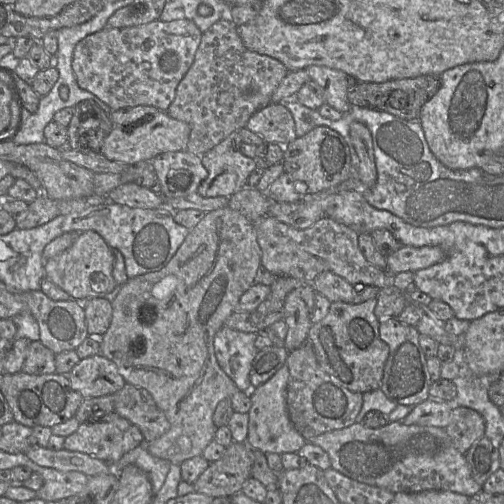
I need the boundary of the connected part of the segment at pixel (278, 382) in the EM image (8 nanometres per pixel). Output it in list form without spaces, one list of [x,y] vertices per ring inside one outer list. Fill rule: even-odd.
[[[286,363],[265,383],[252,388],[250,391],[251,408],[248,412],[247,443],[254,450],[265,454],[298,453],[307,443],[305,438],[297,431],[289,417],[287,408],[287,385],[289,368]]]

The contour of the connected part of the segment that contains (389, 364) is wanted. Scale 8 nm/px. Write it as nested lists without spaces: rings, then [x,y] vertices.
[[[385,318],[380,320],[379,335],[389,346],[389,357],[384,366],[380,390],[397,405],[416,406],[429,399],[429,387],[432,381],[416,327],[404,324],[397,318]]]

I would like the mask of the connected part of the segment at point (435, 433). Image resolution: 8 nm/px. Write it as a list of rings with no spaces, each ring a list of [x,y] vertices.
[[[402,421],[389,422],[381,428],[368,428],[361,423],[354,423],[347,428],[323,433],[312,438],[308,443],[326,451],[331,461],[331,467],[336,471],[358,482],[382,487],[393,493],[442,490],[471,497],[483,489],[483,485],[473,479],[465,454],[455,448],[444,428],[405,425]]]

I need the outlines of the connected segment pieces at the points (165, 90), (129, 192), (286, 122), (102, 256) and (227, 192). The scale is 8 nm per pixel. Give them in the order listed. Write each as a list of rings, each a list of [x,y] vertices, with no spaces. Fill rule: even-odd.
[[[188,19],[104,28],[77,43],[72,69],[79,87],[96,95],[113,112],[139,105],[154,106],[166,112],[175,99],[178,84],[193,64],[202,35]]]
[[[129,182],[113,189],[107,199],[111,202],[131,208],[157,209],[163,206],[164,198],[138,182]]]
[[[269,103],[257,110],[248,120],[248,130],[260,135],[267,143],[286,146],[294,141],[295,121],[291,112],[279,103]]]
[[[95,231],[80,232],[71,247],[44,262],[45,277],[78,302],[112,297],[119,286],[113,278],[114,251]]]
[[[234,131],[202,155],[201,161],[208,176],[199,185],[198,194],[230,197],[247,187],[247,179],[256,168],[256,162],[240,151],[242,143],[240,131]]]

